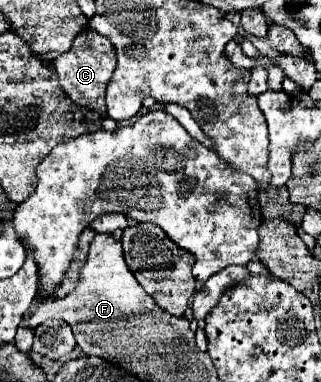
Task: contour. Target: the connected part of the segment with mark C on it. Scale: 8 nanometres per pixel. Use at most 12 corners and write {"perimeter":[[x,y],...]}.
{"perimeter":[[86,28],[52,64],[60,86],[102,116],[116,68],[108,38]]}

